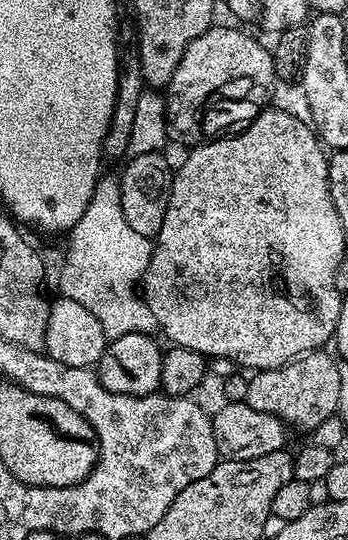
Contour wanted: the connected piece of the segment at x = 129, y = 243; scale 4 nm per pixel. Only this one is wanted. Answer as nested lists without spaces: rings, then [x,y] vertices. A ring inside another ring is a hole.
[[[101,177],[90,204],[86,204],[86,212],[82,212],[82,220],[72,226],[67,238],[68,255],[60,270],[59,293],[78,300],[102,324],[102,332],[110,340],[130,332],[152,334],[157,329],[154,312],[144,303],[138,287],[150,264],[153,239],[142,236],[122,216],[119,177]]]

